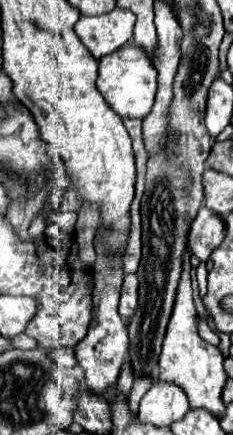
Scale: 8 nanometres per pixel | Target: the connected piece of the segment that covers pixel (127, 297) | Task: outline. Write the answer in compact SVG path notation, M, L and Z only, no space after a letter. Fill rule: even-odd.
M130 273L124 277L122 291L120 291L118 313L122 315L122 319L132 317L132 313L136 311L136 305L138 305L138 277L136 273Z

